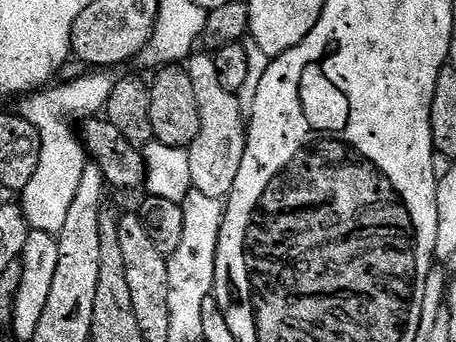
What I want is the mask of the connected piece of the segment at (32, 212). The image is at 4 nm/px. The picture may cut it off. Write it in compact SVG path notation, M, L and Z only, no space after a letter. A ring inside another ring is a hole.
M84 72L79 77L61 81L61 86L52 86L41 94L32 94L24 98L18 107L20 117L25 118L40 137L40 159L38 172L30 176L30 184L19 195L18 202L32 230L41 230L47 234L59 235L62 224L66 224L66 215L70 213L70 204L78 192L78 183L86 165L86 151L83 141L72 131L72 126L64 117L71 112L72 106L88 106L87 113L99 115L107 107L112 91L113 75L108 72Z

